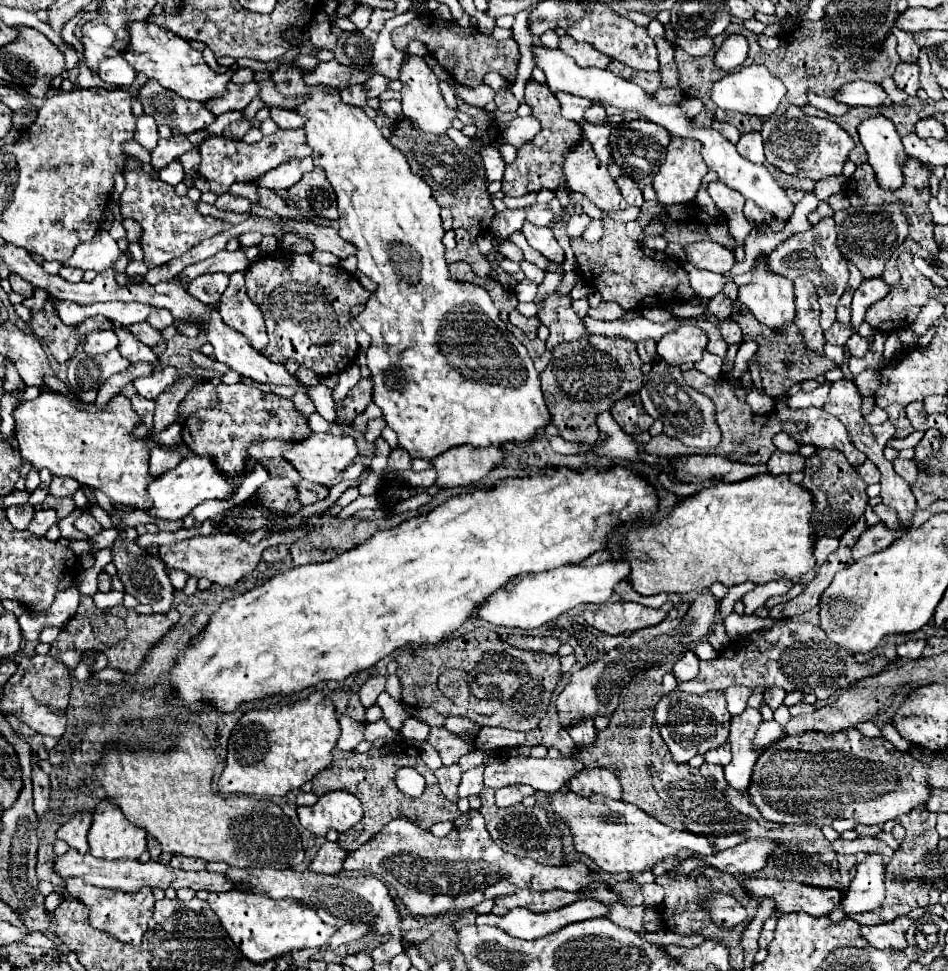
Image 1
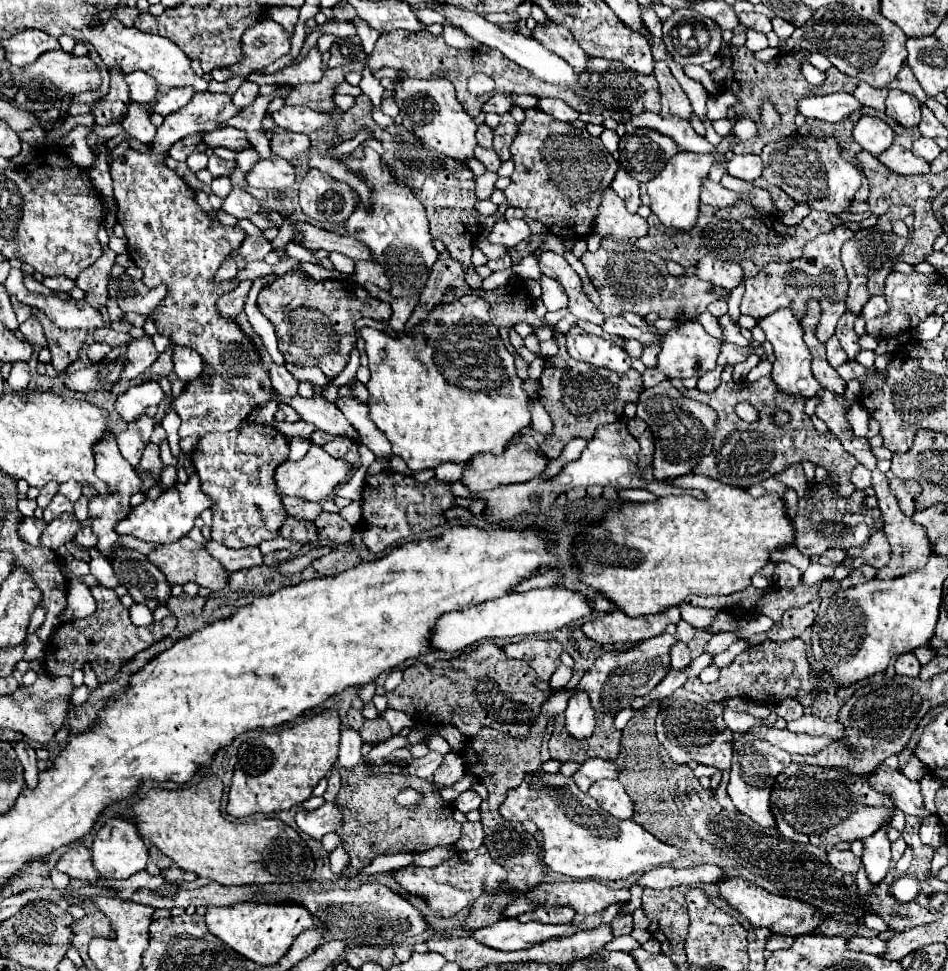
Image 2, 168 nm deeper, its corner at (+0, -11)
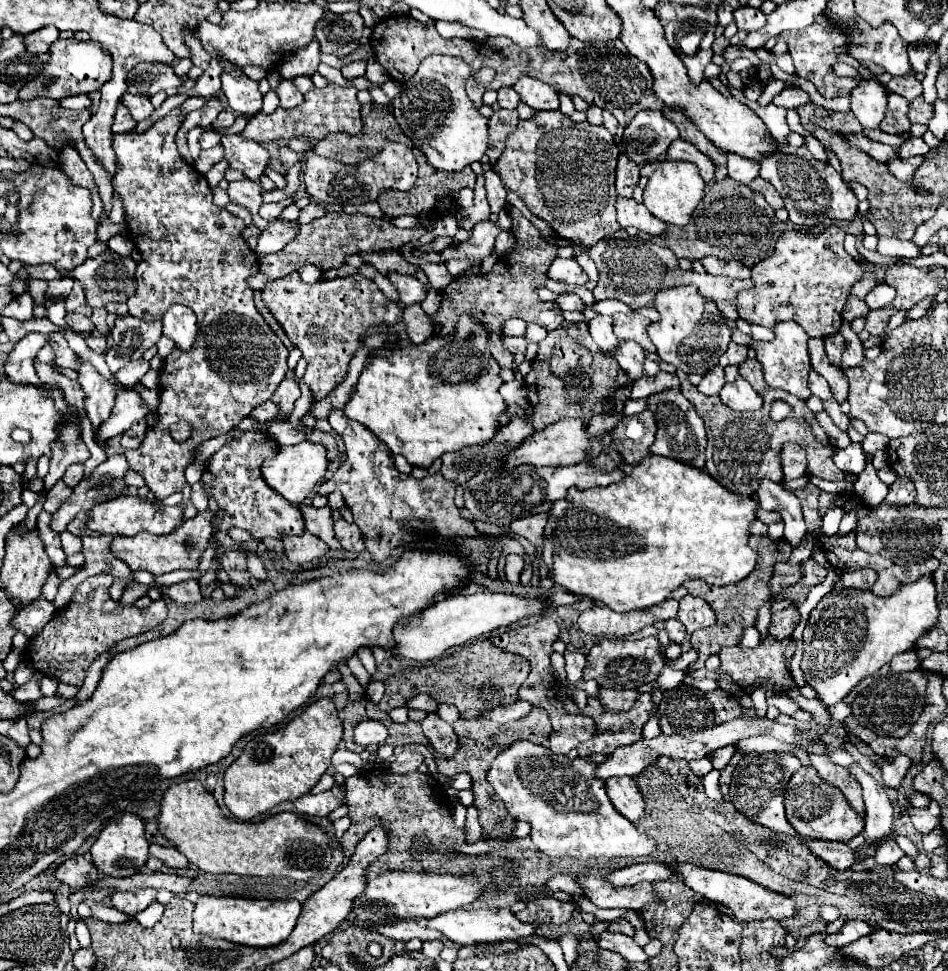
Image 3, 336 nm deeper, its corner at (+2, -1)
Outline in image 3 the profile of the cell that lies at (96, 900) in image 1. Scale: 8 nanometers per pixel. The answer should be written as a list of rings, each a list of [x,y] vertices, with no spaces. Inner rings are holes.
[[[139,889],[139,893],[127,893],[127,891],[119,893],[119,891],[115,891],[111,895],[111,905],[133,919],[139,911],[143,911],[149,903],[155,901],[155,895],[157,895],[155,889]]]

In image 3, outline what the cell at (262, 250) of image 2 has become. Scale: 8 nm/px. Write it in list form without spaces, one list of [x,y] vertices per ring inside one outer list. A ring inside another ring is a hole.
[[[275,219],[269,223],[269,227],[265,231],[267,233],[263,233],[257,243],[257,251],[263,255],[281,251],[283,245],[287,245],[287,241],[291,241],[291,237],[297,233],[297,223]]]

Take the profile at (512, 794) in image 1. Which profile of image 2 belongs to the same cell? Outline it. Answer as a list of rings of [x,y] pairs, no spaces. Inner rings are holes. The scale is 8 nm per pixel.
[[[543,769],[525,775],[525,781],[509,789],[501,815],[509,821],[533,821],[543,835],[543,863],[571,879],[629,879],[653,867],[669,865],[679,857],[677,847],[665,845],[647,833],[633,819],[619,821],[601,811],[597,801],[579,791],[571,777],[545,773]]]

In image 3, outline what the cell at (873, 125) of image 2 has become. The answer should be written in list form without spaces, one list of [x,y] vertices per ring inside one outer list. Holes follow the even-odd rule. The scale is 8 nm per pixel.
[[[865,79],[851,91],[851,113],[867,129],[879,129],[887,107],[887,95],[875,79]]]

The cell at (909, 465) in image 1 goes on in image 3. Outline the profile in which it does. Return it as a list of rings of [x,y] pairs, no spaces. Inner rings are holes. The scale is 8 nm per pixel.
[[[897,477],[897,481],[889,487],[889,495],[885,497],[889,505],[909,505],[915,501],[915,487],[913,481],[907,477]]]

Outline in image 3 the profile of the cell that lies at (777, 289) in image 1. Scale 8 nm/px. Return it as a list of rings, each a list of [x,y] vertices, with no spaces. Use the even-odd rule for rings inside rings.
[[[779,321],[773,327],[773,331],[775,331],[775,339],[771,343],[759,343],[757,347],[753,347],[757,351],[759,363],[763,365],[765,381],[771,387],[779,387],[779,389],[785,389],[785,391],[797,395],[799,399],[807,399],[811,395],[811,391],[807,387],[807,375],[811,371],[809,351],[807,351],[809,335],[795,321]]]

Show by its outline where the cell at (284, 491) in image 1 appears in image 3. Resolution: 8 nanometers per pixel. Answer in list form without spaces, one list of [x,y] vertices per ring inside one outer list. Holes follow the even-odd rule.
[[[297,535],[285,537],[285,553],[297,565],[307,565],[315,559],[321,559],[327,553],[327,545],[315,535]]]

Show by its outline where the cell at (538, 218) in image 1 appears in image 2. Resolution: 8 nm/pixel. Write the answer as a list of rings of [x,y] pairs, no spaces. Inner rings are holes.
[[[505,219],[505,221],[495,223],[495,227],[487,239],[489,239],[489,243],[513,249],[517,243],[525,241],[527,237],[529,237],[529,227],[523,219]]]

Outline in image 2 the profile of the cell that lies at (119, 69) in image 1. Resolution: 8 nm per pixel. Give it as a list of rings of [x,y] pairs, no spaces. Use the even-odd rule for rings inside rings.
[[[135,71],[135,73],[129,73],[125,77],[125,81],[131,89],[131,99],[135,103],[153,103],[155,101],[159,85],[151,75],[145,75],[143,71]]]

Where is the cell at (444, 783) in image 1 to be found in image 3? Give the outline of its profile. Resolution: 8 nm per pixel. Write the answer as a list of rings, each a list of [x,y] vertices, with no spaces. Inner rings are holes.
[[[429,713],[421,721],[421,727],[437,753],[441,753],[445,759],[451,759],[455,755],[455,745],[459,745],[457,735],[455,735],[453,727],[447,725],[445,721],[441,721],[441,717],[437,713]]]

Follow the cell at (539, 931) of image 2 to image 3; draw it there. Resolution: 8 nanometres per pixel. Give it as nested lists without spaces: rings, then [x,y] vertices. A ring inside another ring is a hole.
[[[453,909],[447,913],[441,913],[439,917],[427,919],[423,923],[429,929],[441,931],[447,939],[459,943],[459,945],[471,945],[475,941],[479,943],[495,943],[495,941],[511,941],[511,939],[523,939],[537,933],[537,923],[523,923],[519,921],[511,909]]]

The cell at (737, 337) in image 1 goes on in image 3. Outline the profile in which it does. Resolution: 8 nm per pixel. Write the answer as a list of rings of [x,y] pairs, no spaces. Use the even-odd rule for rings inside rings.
[[[729,343],[727,351],[719,357],[719,365],[721,367],[725,367],[725,365],[741,365],[747,359],[747,351],[749,351],[749,347],[745,347],[745,345]]]

